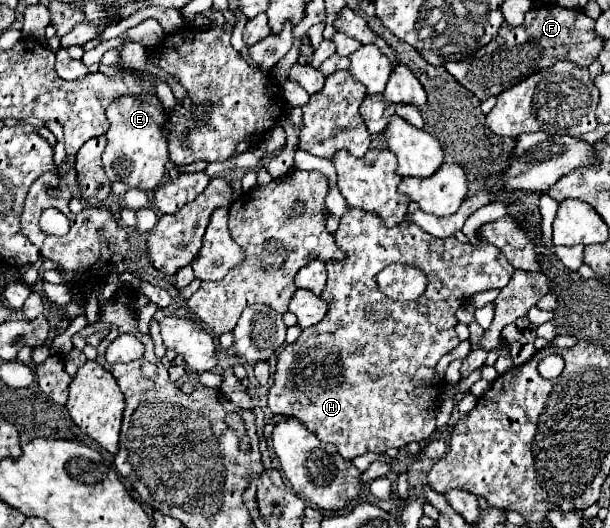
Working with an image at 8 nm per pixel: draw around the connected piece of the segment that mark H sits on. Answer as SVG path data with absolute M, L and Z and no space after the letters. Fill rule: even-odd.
M347 206L347 212L341 216L335 242L339 250L343 250L345 258L329 260L325 264L329 278L321 298L329 304L329 312L319 324L303 330L297 342L281 348L273 386L267 394L267 406L273 414L295 416L325 442L337 444L343 458L353 460L365 452L383 454L387 448L403 448L413 440L421 442L435 432L437 398L445 388L445 380L437 376L435 366L443 354L457 348L461 342L455 334L455 326L459 322L455 312L475 292L505 288L513 274L513 266L495 246L487 244L485 240L481 240L481 244L475 248L473 244L461 244L455 236L429 236L411 222L401 222L395 228L387 228L377 214L351 206ZM393 262L411 264L425 270L429 286L419 300L395 302L379 292L373 278Z

